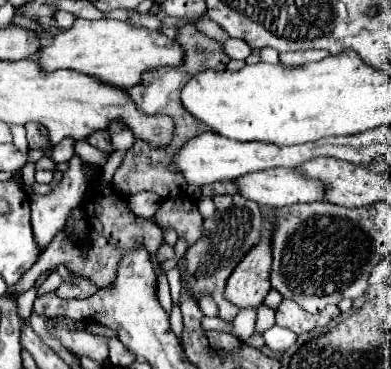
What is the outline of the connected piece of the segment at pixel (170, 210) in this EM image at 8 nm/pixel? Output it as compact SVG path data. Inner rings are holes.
M191 197L165 199L153 217L163 229L175 227L179 237L185 237L189 245L193 245L201 237L203 217L197 211L197 201L191 201Z

